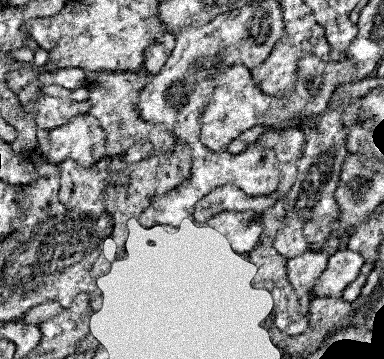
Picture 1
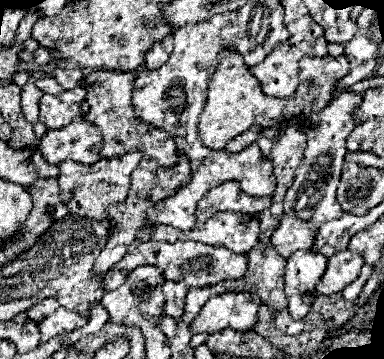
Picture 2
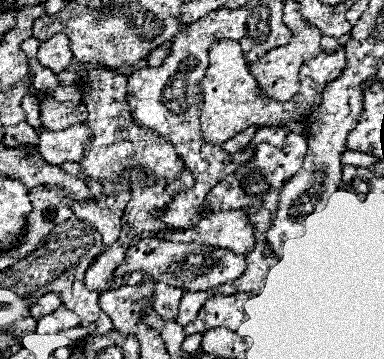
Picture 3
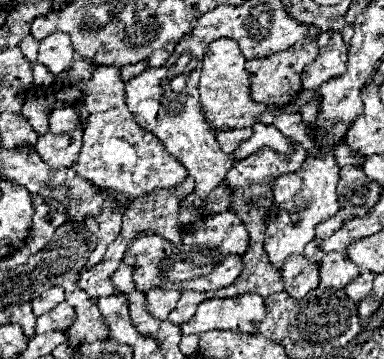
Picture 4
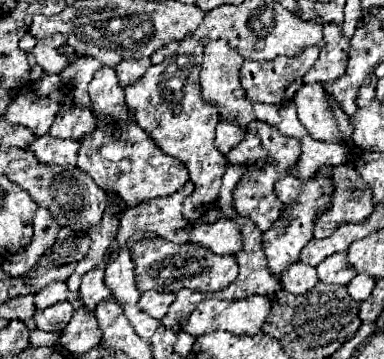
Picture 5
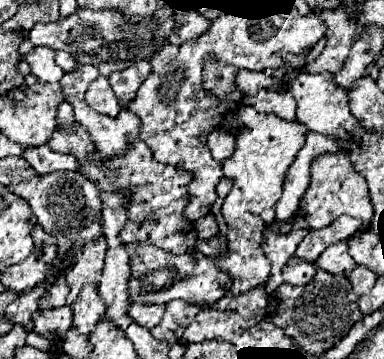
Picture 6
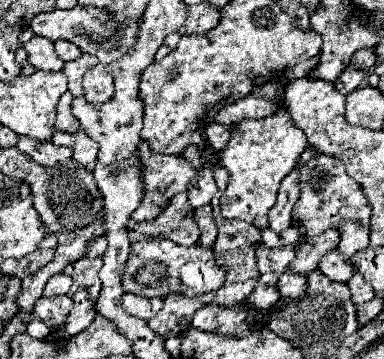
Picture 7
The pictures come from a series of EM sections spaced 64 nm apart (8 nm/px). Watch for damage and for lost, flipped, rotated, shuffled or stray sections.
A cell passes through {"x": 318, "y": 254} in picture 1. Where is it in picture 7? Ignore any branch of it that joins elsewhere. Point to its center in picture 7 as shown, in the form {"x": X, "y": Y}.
{"x": 292, "y": 285}

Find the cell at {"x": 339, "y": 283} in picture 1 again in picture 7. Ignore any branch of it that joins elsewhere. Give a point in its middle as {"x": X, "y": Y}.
{"x": 333, "y": 265}

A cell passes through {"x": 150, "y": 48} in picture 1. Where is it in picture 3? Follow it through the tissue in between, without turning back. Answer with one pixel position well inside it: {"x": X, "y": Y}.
{"x": 156, "y": 58}

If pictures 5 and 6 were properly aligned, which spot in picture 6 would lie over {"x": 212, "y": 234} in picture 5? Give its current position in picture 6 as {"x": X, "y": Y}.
{"x": 210, "y": 243}

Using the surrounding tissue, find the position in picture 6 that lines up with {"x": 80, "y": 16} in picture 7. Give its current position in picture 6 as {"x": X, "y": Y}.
{"x": 78, "y": 25}

